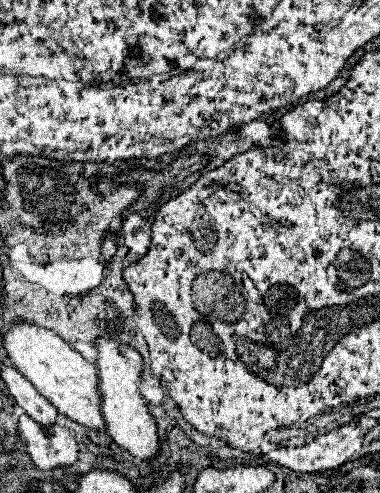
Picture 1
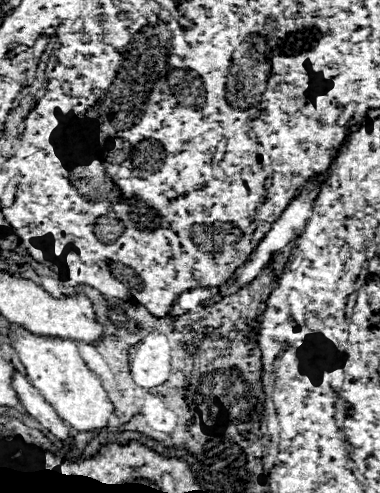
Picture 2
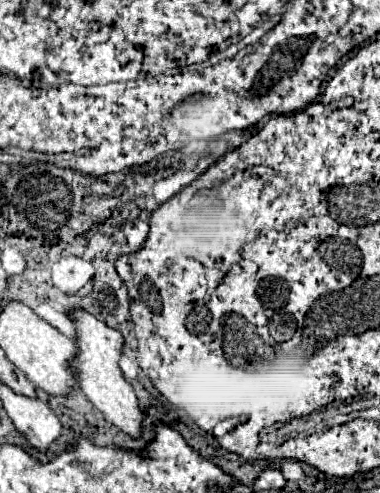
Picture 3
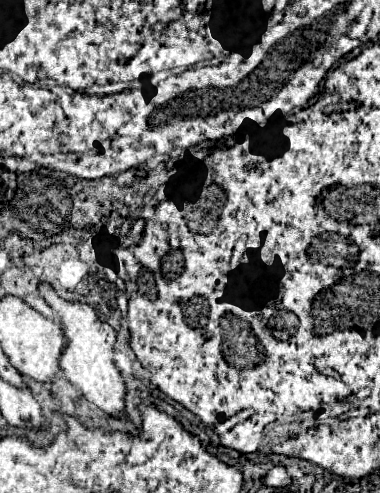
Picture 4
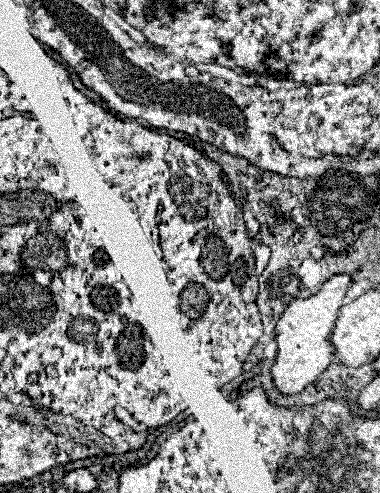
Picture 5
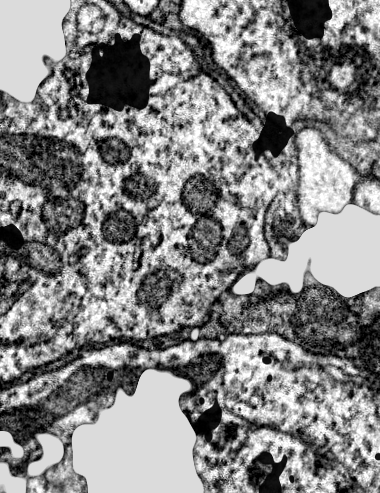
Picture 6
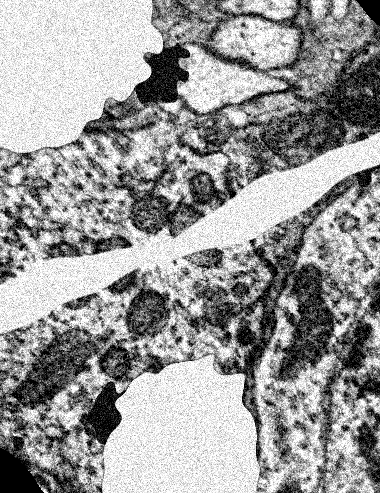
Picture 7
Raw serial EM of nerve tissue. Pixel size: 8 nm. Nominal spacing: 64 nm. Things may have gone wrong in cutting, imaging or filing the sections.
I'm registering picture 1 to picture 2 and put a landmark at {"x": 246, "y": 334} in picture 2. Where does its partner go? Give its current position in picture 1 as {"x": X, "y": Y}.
{"x": 108, "y": 182}

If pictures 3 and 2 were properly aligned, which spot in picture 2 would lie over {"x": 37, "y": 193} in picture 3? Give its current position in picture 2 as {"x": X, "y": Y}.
{"x": 230, "y": 403}

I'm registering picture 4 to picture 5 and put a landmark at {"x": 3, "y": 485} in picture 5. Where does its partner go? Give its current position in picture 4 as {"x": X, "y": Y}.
{"x": 363, "y": 478}

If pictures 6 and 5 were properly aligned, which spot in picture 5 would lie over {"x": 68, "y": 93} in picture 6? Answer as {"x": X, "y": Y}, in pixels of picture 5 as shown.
{"x": 23, "y": 373}

